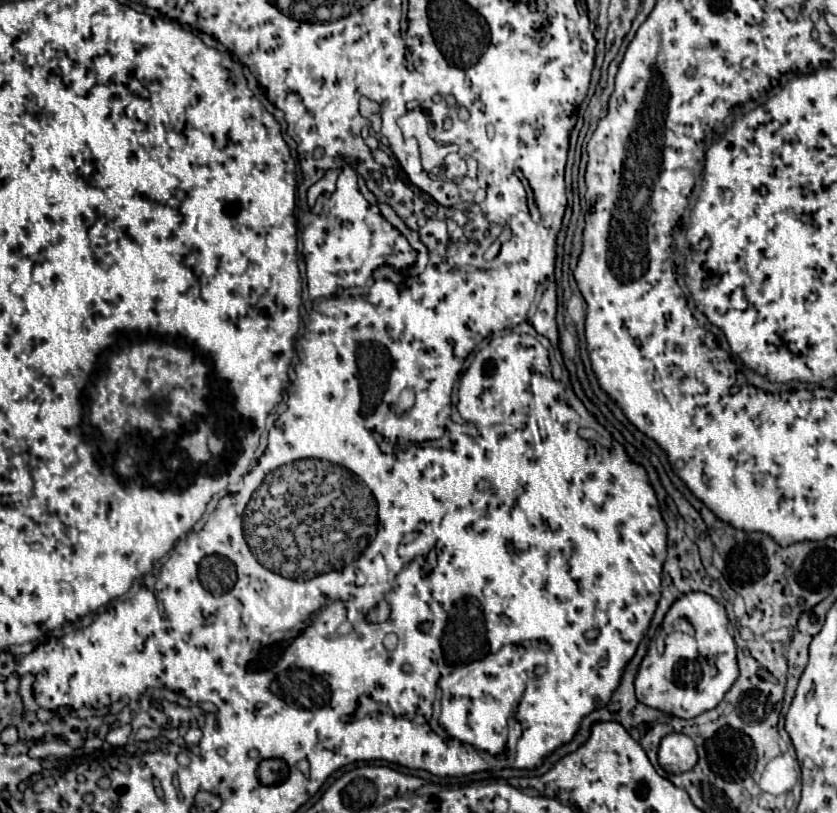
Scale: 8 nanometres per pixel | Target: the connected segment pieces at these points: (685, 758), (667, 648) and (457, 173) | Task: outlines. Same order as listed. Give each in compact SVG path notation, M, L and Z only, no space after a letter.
M669 733L661 739L659 765L667 773L685 773L697 763L697 751L691 737L683 733Z
M691 591L679 597L663 619L663 629L671 627L671 637L657 637L659 645L649 645L637 669L637 701L663 713L693 719L719 705L739 675L735 661L735 641L727 631L727 613L711 595Z
M449 154L445 158L445 173L447 180L457 177L465 177L467 174L467 163L459 154Z

